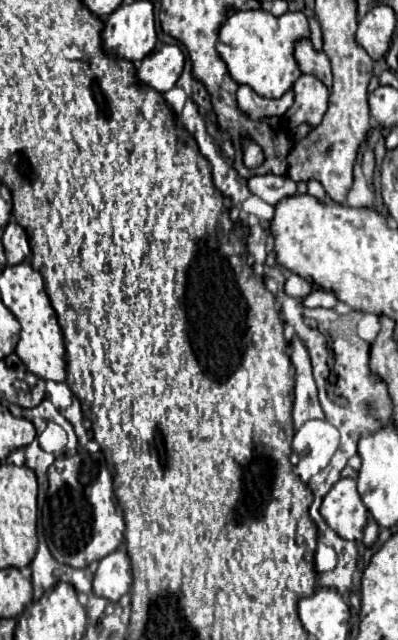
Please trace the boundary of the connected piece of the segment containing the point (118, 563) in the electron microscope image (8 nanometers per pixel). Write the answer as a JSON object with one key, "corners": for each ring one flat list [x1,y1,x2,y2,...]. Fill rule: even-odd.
{"corners":[[115,550,99,560,99,568,93,578,93,594,117,602,131,590,131,562,121,550]]}

